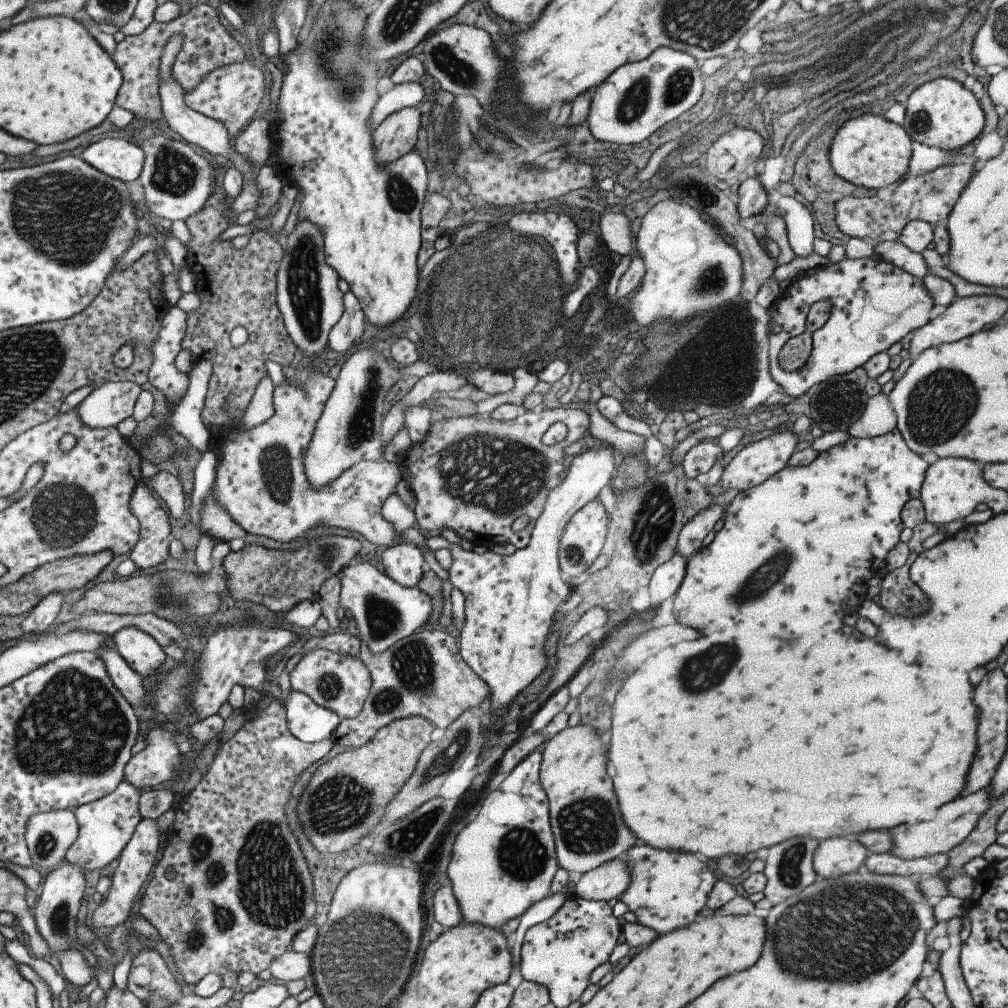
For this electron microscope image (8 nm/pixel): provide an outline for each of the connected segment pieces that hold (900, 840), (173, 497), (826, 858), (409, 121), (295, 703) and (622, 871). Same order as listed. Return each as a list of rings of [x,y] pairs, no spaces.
[[[984,787],[975,793],[960,796],[952,802],[941,806],[931,821],[915,825],[902,823],[890,830],[893,838],[893,850],[890,852],[903,859],[915,859],[935,854],[948,854],[957,844],[960,844],[976,828],[979,818],[986,814],[991,805],[991,792]]]
[[[158,471],[153,477],[144,479],[150,490],[154,490],[160,498],[169,506],[170,514],[180,519],[184,514],[186,504],[184,503],[184,490],[182,483],[176,475],[167,471]]]
[[[832,838],[816,847],[813,867],[818,878],[836,878],[864,866],[868,855],[867,848],[857,838]]]
[[[406,107],[390,114],[373,130],[374,157],[378,165],[387,165],[410,153],[416,144],[422,113]]]
[[[292,689],[285,699],[290,732],[305,743],[332,737],[341,721],[329,708],[316,704],[305,692]]]
[[[623,857],[602,863],[576,879],[574,896],[591,901],[606,901],[621,897],[631,883],[631,868]]]

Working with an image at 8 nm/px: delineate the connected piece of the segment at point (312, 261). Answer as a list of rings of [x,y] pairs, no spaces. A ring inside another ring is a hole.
[[[308,219],[298,221],[290,234],[286,238],[286,250],[280,261],[276,273],[276,306],[281,312],[287,335],[292,339],[295,346],[300,348],[303,356],[311,360],[321,352],[326,351],[329,344],[329,332],[340,320],[343,307],[343,293],[338,287],[339,274],[325,261],[323,232]]]

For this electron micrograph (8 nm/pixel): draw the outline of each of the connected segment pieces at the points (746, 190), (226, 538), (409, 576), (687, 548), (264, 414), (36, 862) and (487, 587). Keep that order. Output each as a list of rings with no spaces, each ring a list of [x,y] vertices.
[[[746,176],[738,189],[737,211],[741,220],[746,220],[760,214],[768,204],[768,193],[763,190],[758,176]]]
[[[212,485],[206,500],[203,502],[198,530],[202,536],[210,537],[213,541],[230,542],[232,539],[243,539],[247,532],[231,517],[215,495]]]
[[[400,543],[382,554],[384,572],[403,587],[417,587],[426,571],[426,562],[419,546]]]
[[[714,503],[693,516],[679,532],[677,552],[685,559],[694,555],[703,546],[703,540],[714,530],[716,522],[725,514],[723,504]]]
[[[264,377],[258,386],[255,393],[244,411],[243,417],[239,422],[239,432],[249,431],[251,428],[265,423],[274,414],[273,407],[273,392],[274,384],[270,380],[270,377]]]
[[[70,810],[37,813],[29,818],[25,841],[34,867],[58,868],[76,842],[79,826]]]
[[[590,441],[585,451],[570,458],[564,482],[550,491],[542,514],[532,524],[529,543],[523,549],[516,549],[511,555],[502,556],[490,550],[483,555],[477,554],[464,550],[460,544],[449,543],[442,535],[432,536],[425,542],[434,552],[444,547],[451,550],[453,561],[447,570],[449,580],[465,598],[465,624],[460,631],[459,653],[466,664],[489,686],[490,702],[494,711],[508,707],[546,668],[544,643],[548,638],[550,626],[559,615],[558,606],[566,602],[574,591],[560,577],[559,542],[567,522],[570,522],[583,506],[594,501],[604,485],[611,480],[614,467],[619,463],[619,458],[614,452],[616,451],[611,447]]]

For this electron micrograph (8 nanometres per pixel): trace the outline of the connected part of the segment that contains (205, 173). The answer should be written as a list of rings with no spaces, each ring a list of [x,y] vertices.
[[[158,135],[153,137],[143,137],[138,140],[138,146],[144,151],[145,161],[139,179],[146,203],[152,213],[157,218],[168,220],[186,220],[191,216],[197,215],[209,199],[216,192],[219,179],[215,182],[212,179],[215,166],[198,152],[192,149],[192,146],[184,144],[180,140],[166,138]]]

